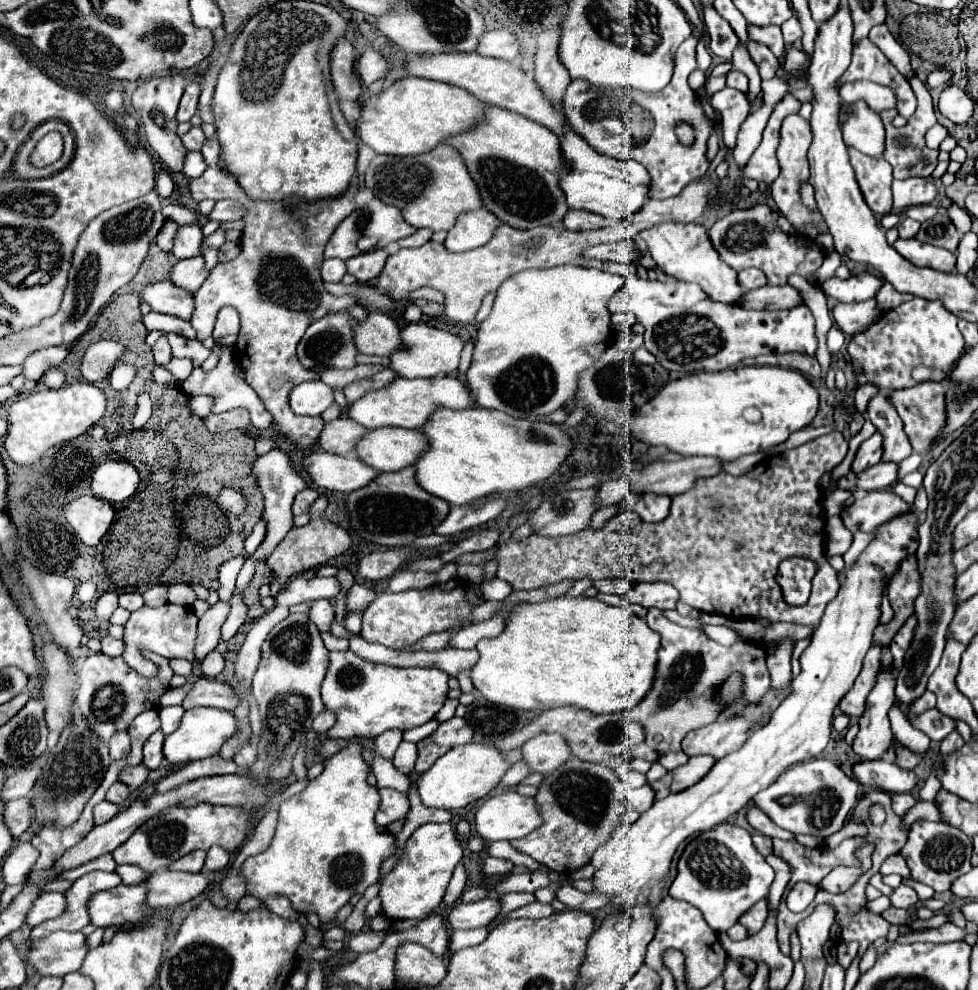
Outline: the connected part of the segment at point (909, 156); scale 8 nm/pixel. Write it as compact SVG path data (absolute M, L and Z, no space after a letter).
M912 77L910 85L918 97L918 109L916 113L908 119L908 123L900 129L894 129L892 120L898 114L896 109L884 110L879 113L885 127L885 151L884 159L892 165L894 169L894 179L908 179L908 177L930 177L932 171L938 165L938 149L928 149L924 143L924 135L926 131L936 125L936 115L934 115L934 105L932 105L932 97L926 89L926 85L918 79Z

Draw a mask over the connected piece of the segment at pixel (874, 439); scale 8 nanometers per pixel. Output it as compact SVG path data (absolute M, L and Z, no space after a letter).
M874 433L870 439L866 439L858 451L856 451L856 457L852 461L852 471L854 473L860 473L872 465L876 465L882 457L882 435Z

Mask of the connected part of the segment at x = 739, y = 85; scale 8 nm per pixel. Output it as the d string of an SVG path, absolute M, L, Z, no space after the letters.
M730 71L730 73L726 75L726 85L746 93L746 91L748 91L748 77L746 77L744 73L740 73L740 71Z

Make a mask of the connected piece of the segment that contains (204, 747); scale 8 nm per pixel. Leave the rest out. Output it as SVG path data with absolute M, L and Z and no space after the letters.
M198 707L198 709L188 709L182 717L180 727L166 735L164 739L164 757L172 765L180 763L190 763L196 759L206 759L216 755L222 745L238 731L238 721L232 711L222 711L222 709L210 709L210 707Z

